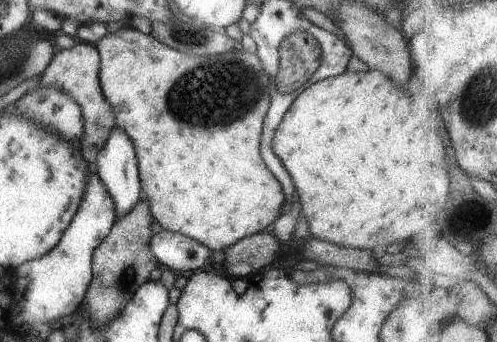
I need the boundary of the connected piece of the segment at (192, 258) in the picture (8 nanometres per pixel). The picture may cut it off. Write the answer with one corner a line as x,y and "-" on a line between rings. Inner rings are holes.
165,230
153,234
150,250
160,267
181,273
206,266
213,252
195,240

